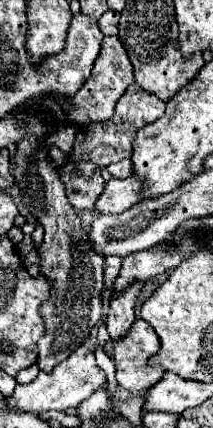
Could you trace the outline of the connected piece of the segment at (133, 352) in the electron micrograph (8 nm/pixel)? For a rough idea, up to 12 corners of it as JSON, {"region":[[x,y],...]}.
{"region":[[136,318],[126,338],[104,344],[116,380],[144,394],[164,368],[148,368],[160,350],[152,326]]}

